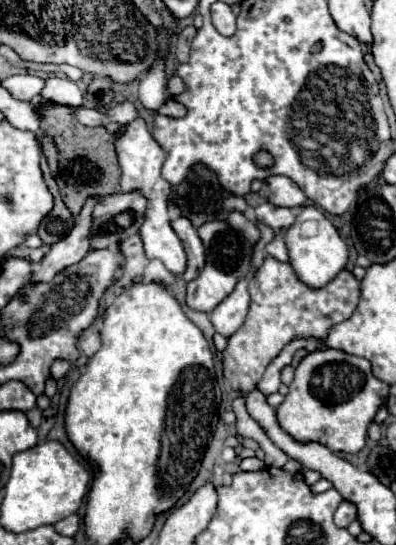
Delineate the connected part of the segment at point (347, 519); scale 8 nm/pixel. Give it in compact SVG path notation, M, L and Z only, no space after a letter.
M343 501L335 511L335 525L337 527L347 527L353 519L355 519L355 505Z

